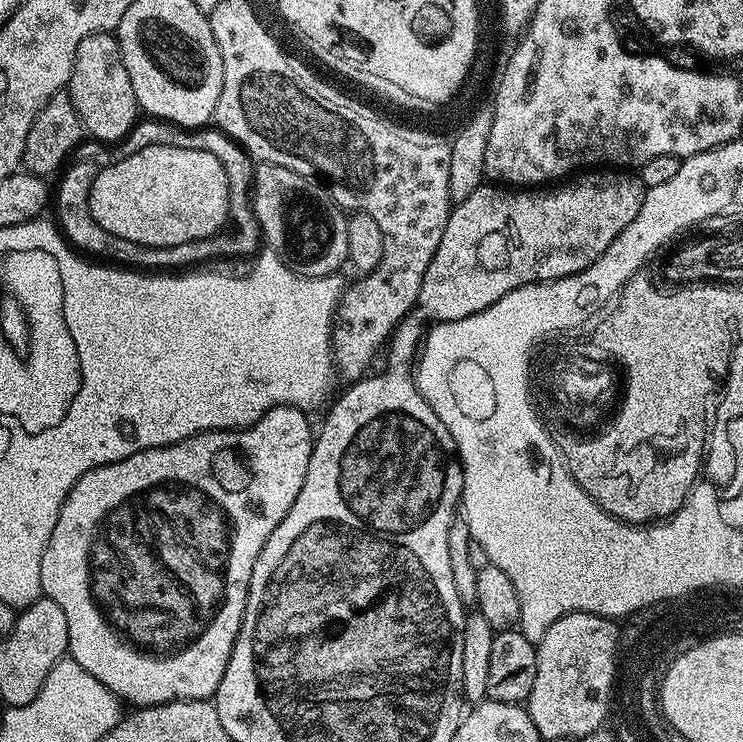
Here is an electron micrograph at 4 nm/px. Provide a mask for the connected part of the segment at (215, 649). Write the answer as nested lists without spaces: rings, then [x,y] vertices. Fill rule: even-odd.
[[[283,404],[271,408],[248,428],[227,432],[200,432],[177,444],[142,450],[138,454],[130,454],[130,458],[98,466],[82,474],[82,478],[78,478],[78,482],[70,490],[58,514],[54,534],[50,534],[50,542],[46,542],[46,550],[42,554],[42,593],[47,599],[58,602],[62,614],[66,614],[67,655],[76,659],[83,670],[102,682],[125,705],[149,708],[171,700],[207,700],[215,697],[222,682],[222,674],[226,674],[238,630],[244,621],[254,562],[258,562],[258,554],[262,554],[266,538],[270,538],[270,534],[274,534],[274,526],[278,526],[278,522],[286,518],[290,506],[294,506],[294,498],[298,498],[298,490],[302,490],[302,482],[306,482],[314,428],[308,425],[304,416],[307,416],[305,409]]]

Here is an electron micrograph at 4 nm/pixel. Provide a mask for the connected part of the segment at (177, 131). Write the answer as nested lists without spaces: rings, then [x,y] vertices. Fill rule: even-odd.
[[[155,118],[137,119],[136,125],[120,140],[105,142],[103,140],[85,139],[77,146],[74,156],[77,161],[96,163],[99,166],[122,162],[130,154],[138,154],[138,150],[146,150],[146,146],[174,146],[175,148],[197,148],[206,150],[222,162],[222,170],[226,170],[228,179],[228,218],[230,227],[205,240],[186,242],[176,246],[176,252],[116,252],[115,263],[120,266],[139,266],[144,270],[184,270],[209,260],[225,260],[231,256],[251,257],[261,247],[262,233],[256,223],[256,212],[252,208],[252,178],[254,161],[232,137],[212,126],[201,126],[195,130],[181,128],[168,120]]]

